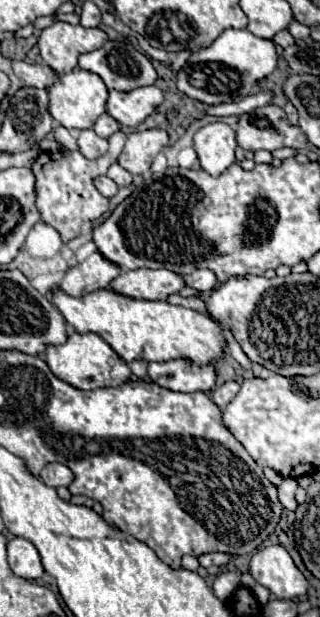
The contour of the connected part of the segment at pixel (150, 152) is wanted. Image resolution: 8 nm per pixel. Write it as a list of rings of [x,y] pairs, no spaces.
[[[163,129],[133,131],[127,137],[127,143],[119,155],[119,165],[133,175],[143,175],[149,171],[155,157],[167,147],[169,135]]]

